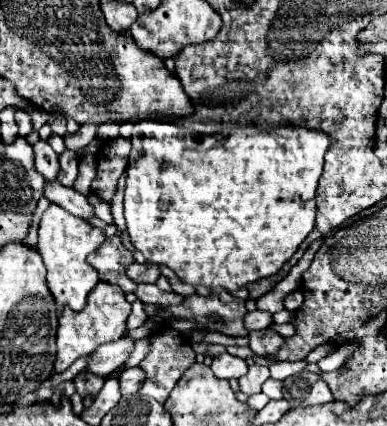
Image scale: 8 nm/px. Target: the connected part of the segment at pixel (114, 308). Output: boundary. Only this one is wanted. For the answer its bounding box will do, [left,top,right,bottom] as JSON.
[55,281,131,373]

